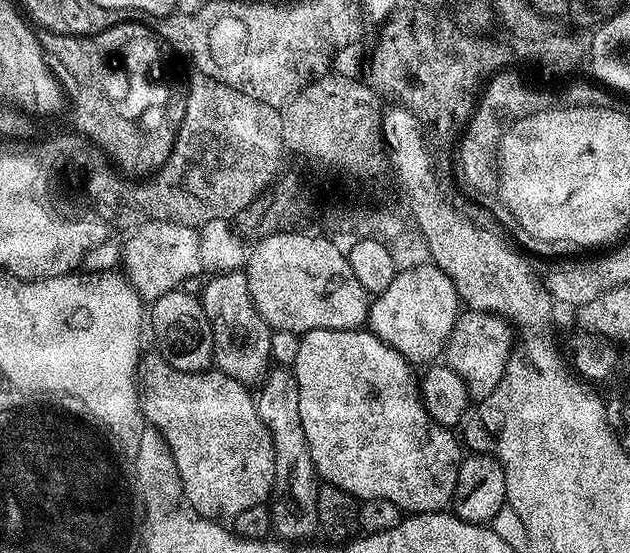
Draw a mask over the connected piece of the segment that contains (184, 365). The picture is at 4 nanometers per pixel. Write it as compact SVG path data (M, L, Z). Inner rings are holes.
M177 288L157 298L149 309L149 333L155 336L154 348L160 357L177 371L202 373L213 365L211 320L205 315L202 300Z

